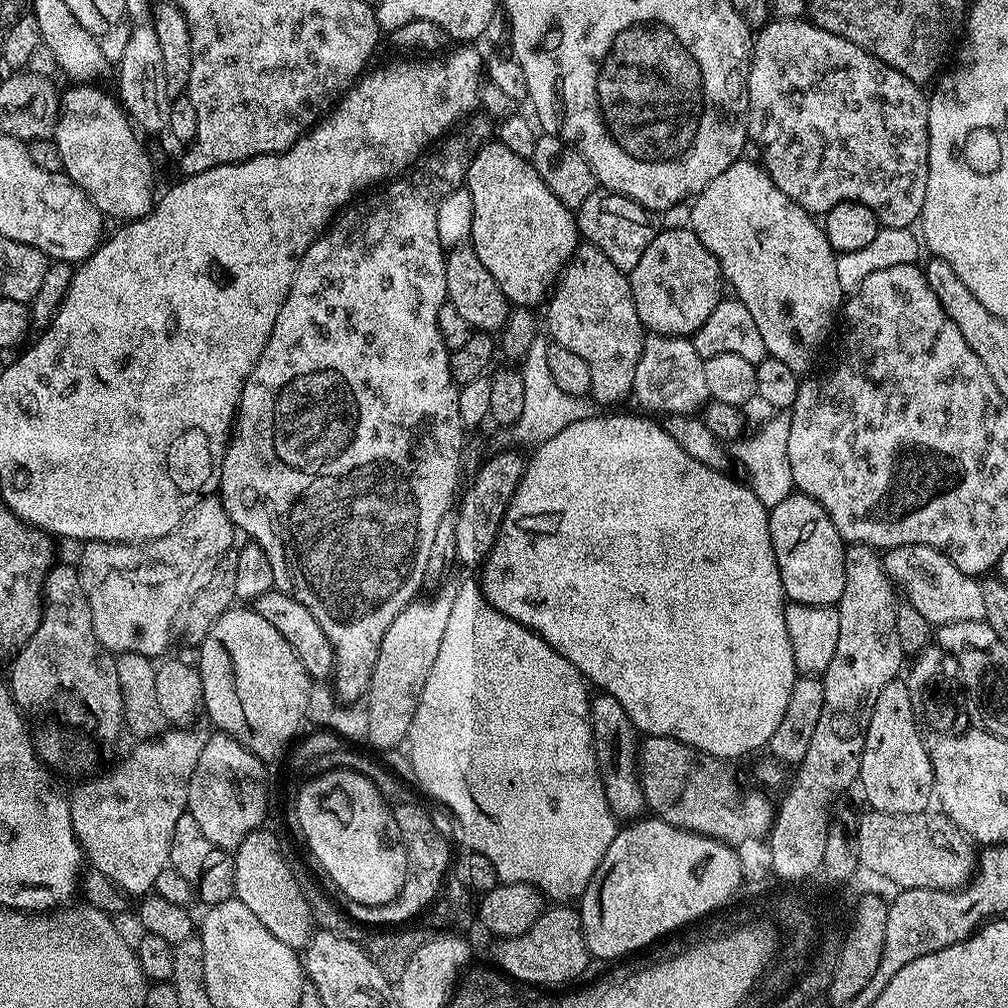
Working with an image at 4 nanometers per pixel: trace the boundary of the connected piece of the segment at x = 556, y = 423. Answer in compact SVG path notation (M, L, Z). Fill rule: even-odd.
M538 333L520 364L525 405L522 406L522 418L518 431L526 442L537 439L535 442L544 443L564 430L566 426L599 416L602 412L602 406L591 395L566 394L564 390L559 389L558 382L551 376L550 365L547 362L547 351L551 343L551 337L547 333Z

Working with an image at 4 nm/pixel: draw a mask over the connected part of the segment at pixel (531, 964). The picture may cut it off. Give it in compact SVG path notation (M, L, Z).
M552 906L552 909L541 911L540 917L526 930L517 936L505 936L496 948L496 964L503 975L525 985L544 986L540 984L564 984L567 980L576 980L588 968L590 953L582 930L580 913L572 906Z

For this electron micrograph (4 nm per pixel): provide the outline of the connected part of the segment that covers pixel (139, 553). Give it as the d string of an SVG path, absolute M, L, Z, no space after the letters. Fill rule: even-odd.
M213 494L202 497L199 502L185 514L182 518L182 522L178 522L178 526L174 530L170 530L170 534L166 534L157 540L145 540L135 544L114 544L110 540L87 541L87 543L81 547L84 549L80 552L78 571L80 573L80 581L82 582L82 590L86 594L86 602L92 611L94 634L98 634L98 642L102 642L102 646L107 648L108 651L113 654L137 652L143 656L150 656L153 658L163 657L165 653L167 653L164 651L166 651L172 644L172 631L176 628L176 619L178 619L183 612L185 615L186 609L189 607L190 601L193 599L194 589L197 587L196 579L199 578L200 572L205 571L204 573L207 573L209 569L215 565L216 561L221 560L226 553L233 551L234 544L232 544L232 539L234 539L235 536L238 536L237 529L232 527L232 520L226 514L226 510L222 506L219 495Z

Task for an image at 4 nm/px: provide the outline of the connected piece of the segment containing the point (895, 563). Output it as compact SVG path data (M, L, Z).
M921 544L898 546L897 548L887 549L883 553L882 559L889 580L892 581L893 585L900 586L902 584L904 586L908 594L906 596L907 603L912 604L914 610L918 610L918 614L922 614L922 618L926 618L926 622L930 622L933 626L939 626L954 622L984 620L986 605L982 602L980 580L975 576L962 574L962 570L958 570L958 566L954 566L954 562L950 562L950 558L946 558L938 550Z

